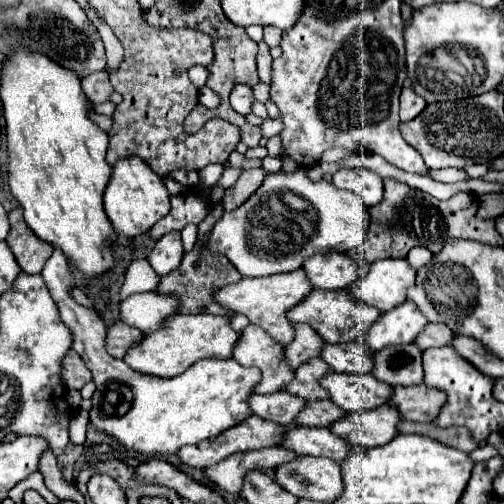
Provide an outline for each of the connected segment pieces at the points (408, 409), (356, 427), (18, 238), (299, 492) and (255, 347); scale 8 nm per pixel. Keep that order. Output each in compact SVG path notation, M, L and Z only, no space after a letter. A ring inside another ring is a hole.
M394 386L388 400L388 404L400 412L402 420L412 422L432 422L444 402L446 396L442 396L442 392L426 386Z
M382 404L374 410L344 414L328 428L332 434L344 438L352 446L370 448L390 442L398 434L396 432L398 420L400 420L398 412L394 412L394 408L390 408L388 404Z
M14 208L8 212L10 220L10 232L6 236L6 244L10 246L12 254L16 256L16 262L26 274L40 274L44 262L50 258L50 252L54 250L52 244L40 240L24 222L22 208Z
M298 456L274 470L280 488L298 498L328 502L342 492L340 464L322 456Z
M246 326L234 344L232 358L242 366L256 366L262 372L262 380L256 384L254 392L270 394L284 390L292 380L294 372L282 360L282 344L274 342L262 328Z

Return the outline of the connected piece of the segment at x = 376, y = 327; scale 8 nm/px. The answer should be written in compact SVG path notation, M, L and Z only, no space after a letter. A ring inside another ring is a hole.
M406 300L396 308L384 312L370 326L368 334L362 340L372 348L372 352L388 344L410 344L426 324L428 320L422 316L416 304Z

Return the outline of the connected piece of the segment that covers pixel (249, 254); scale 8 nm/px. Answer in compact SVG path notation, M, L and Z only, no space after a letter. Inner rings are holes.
M302 168L292 174L276 172L266 176L264 184L258 188L258 192L254 192L254 196L250 196L250 200L246 200L246 204L242 204L234 212L224 212L222 220L214 224L208 248L212 252L222 252L224 256L228 256L228 260L238 268L242 276L250 278L270 276L278 272L298 270L302 266L302 260L306 260L306 256L312 256L316 252L330 252L340 248L340 244L346 244L346 252L360 246L366 238L368 220L370 220L368 208L352 192L342 192L324 180L310 182ZM284 196L294 196L290 198L292 206L284 202Z

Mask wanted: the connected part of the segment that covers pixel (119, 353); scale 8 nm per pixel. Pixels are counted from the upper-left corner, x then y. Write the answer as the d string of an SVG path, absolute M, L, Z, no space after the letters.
M116 320L106 328L106 350L110 352L110 356L122 358L126 354L126 348L130 348L130 344L138 342L140 338L142 332L138 328L130 328Z

